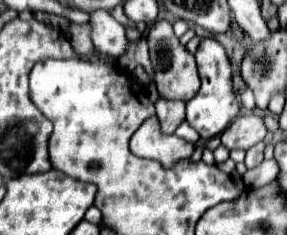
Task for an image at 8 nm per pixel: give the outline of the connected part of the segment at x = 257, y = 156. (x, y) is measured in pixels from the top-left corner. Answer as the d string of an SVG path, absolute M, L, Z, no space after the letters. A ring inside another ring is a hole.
M263 141L257 143L253 149L247 149L247 157L245 157L247 169L253 169L253 167L257 167L263 161L263 149L265 149Z

